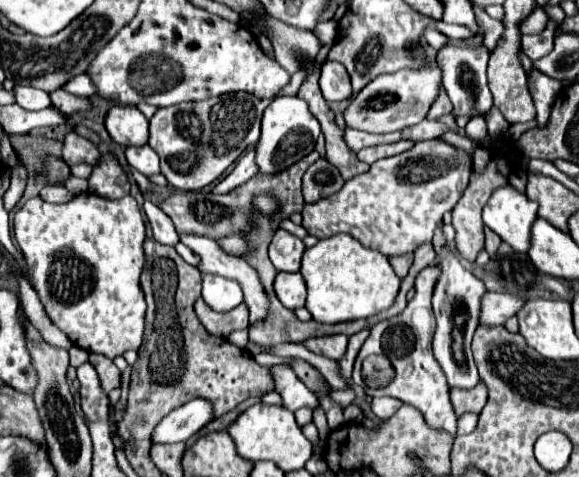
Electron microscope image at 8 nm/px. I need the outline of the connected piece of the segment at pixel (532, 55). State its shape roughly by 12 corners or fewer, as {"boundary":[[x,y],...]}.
{"boundary":[[554,31],[521,36],[521,49],[532,61],[554,47]]}

